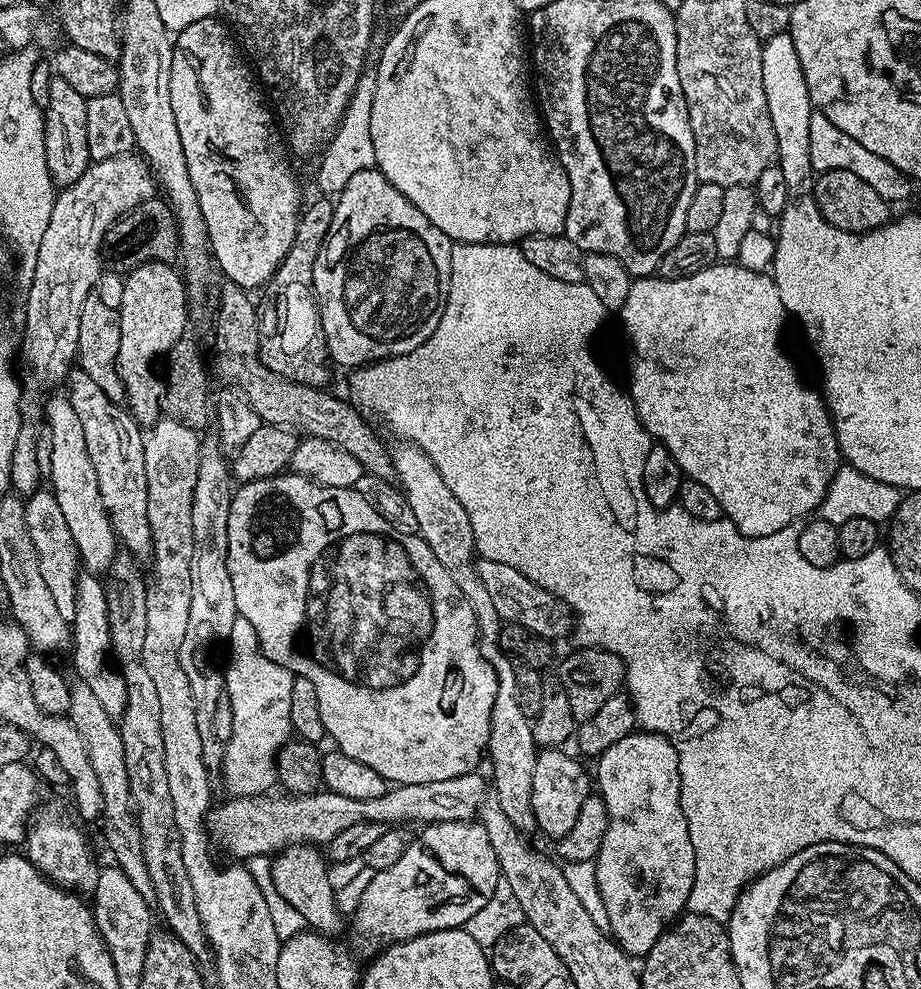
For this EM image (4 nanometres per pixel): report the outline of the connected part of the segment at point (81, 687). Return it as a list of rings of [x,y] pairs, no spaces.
[[[79,682],[71,685],[70,704],[67,717],[73,726],[82,734],[82,742],[86,746],[86,754],[90,758],[90,766],[94,766],[94,774],[98,777],[98,786],[102,790],[102,825],[104,824],[104,840],[112,851],[115,867],[121,868],[130,878],[134,890],[142,894],[149,906],[157,903],[156,887],[150,878],[150,870],[146,866],[146,854],[142,850],[142,834],[136,821],[136,813],[132,806],[130,794],[130,778],[126,774],[126,754],[122,750],[122,738],[117,723],[102,710],[98,697],[90,690],[90,686]]]

